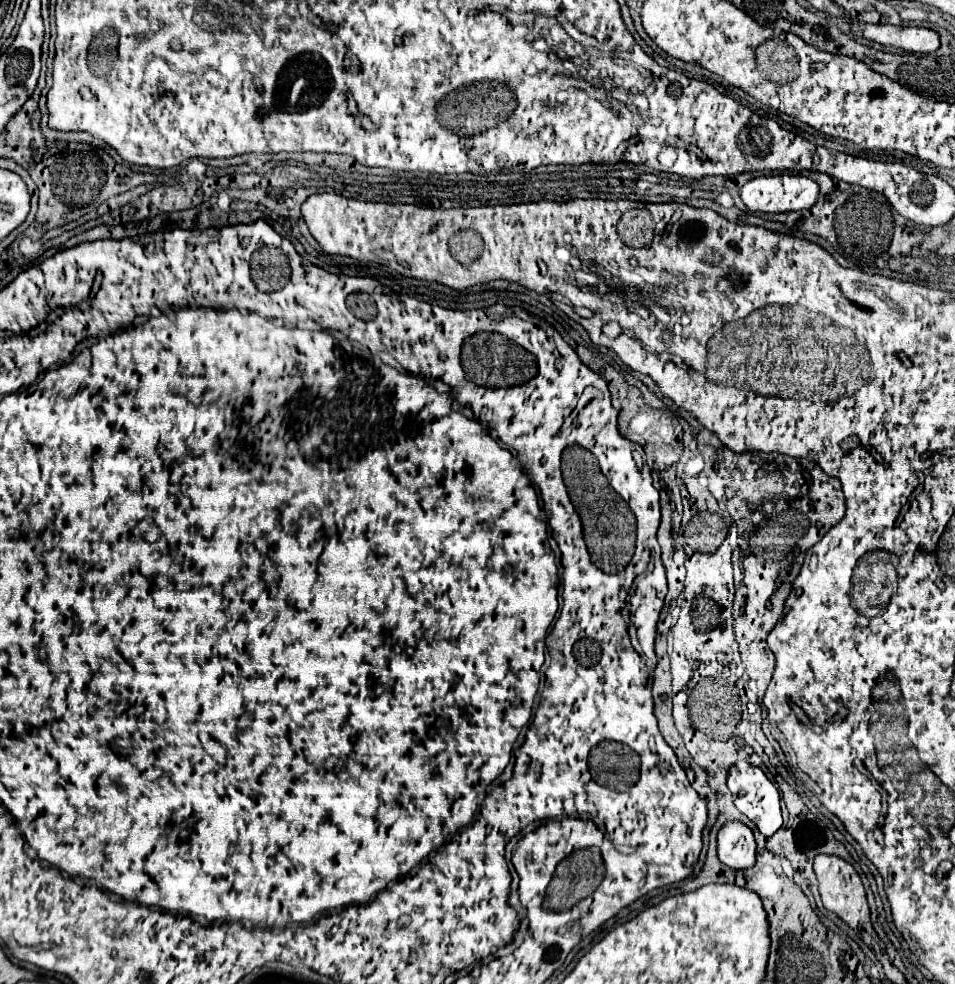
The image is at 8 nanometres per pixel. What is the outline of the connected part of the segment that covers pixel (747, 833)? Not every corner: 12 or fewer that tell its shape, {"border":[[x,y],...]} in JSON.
{"border":[[741,822],[719,830],[719,860],[739,870],[755,864],[755,840]]}

